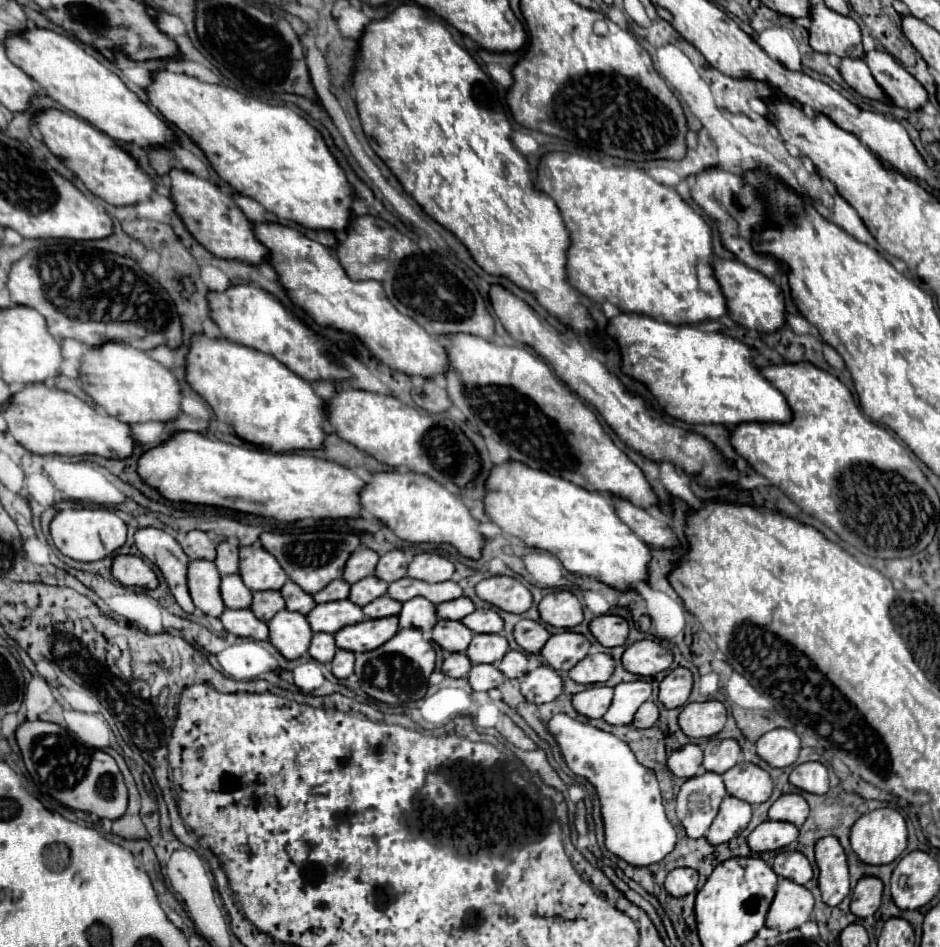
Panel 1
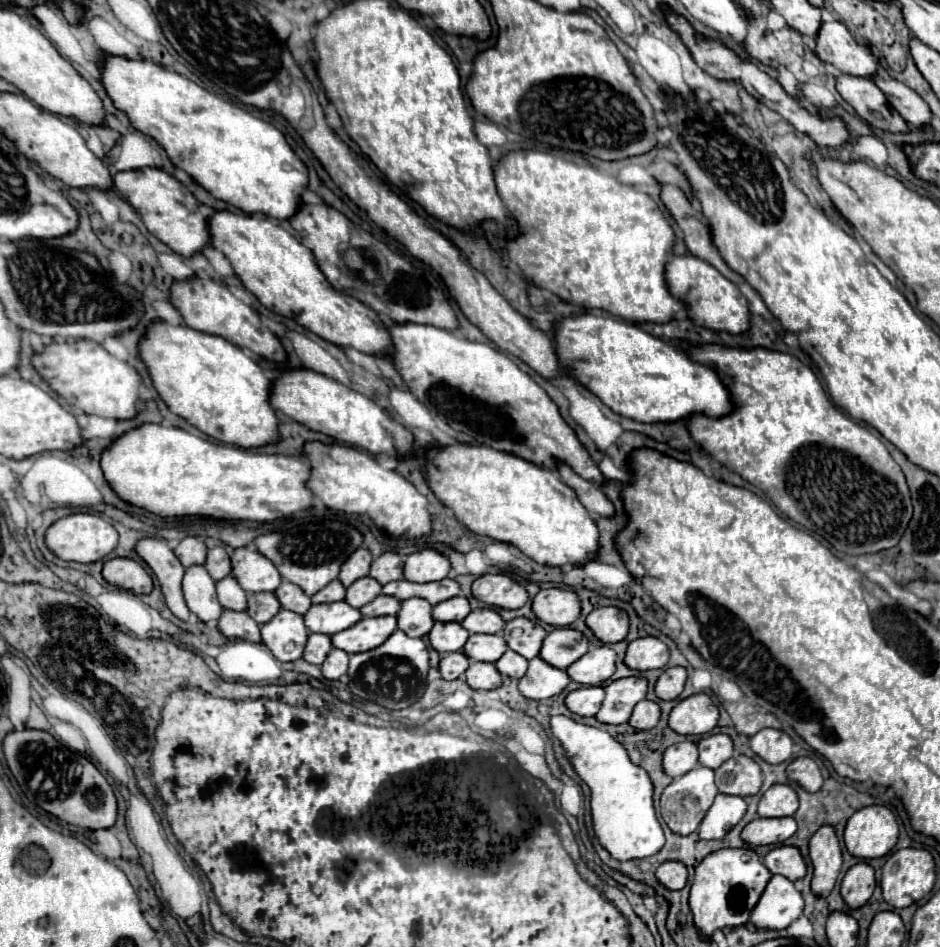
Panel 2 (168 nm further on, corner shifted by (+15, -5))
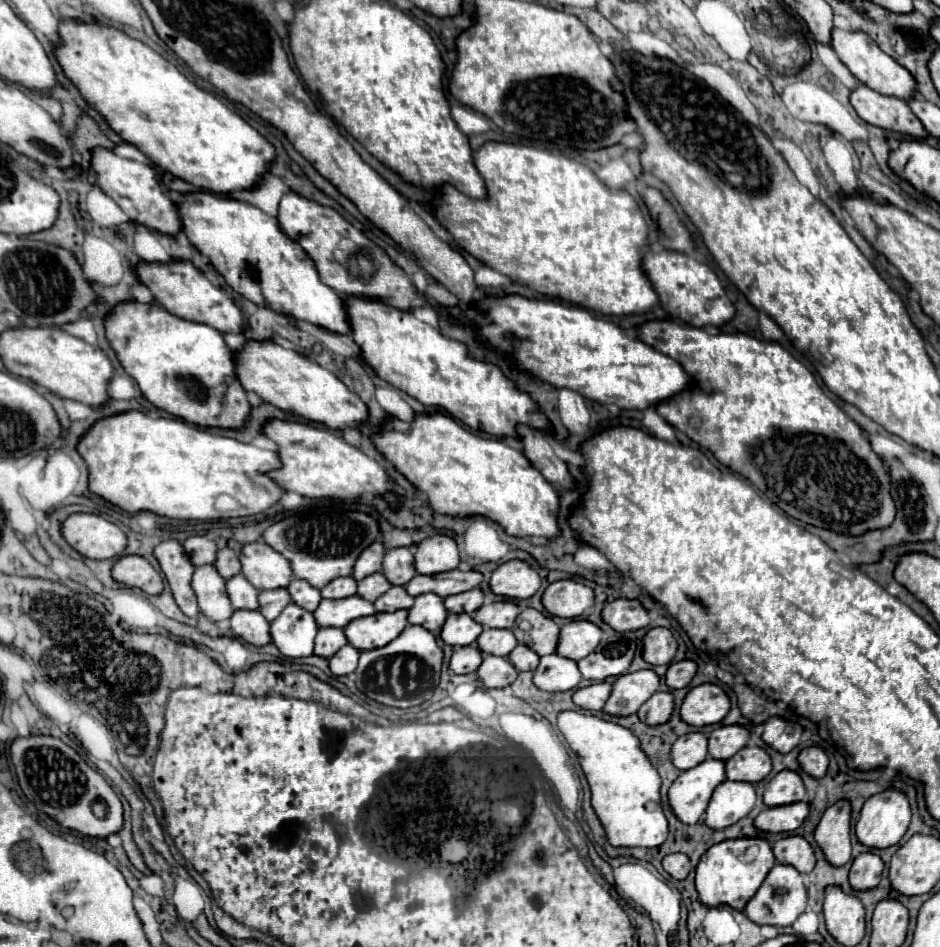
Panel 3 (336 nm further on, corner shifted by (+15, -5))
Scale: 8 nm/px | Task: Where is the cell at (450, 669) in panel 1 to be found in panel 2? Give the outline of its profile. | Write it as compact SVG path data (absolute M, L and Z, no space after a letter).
M450 652L450 654L442 654L438 670L440 676L444 680L456 680L464 674L464 670L468 668L468 658L462 652Z

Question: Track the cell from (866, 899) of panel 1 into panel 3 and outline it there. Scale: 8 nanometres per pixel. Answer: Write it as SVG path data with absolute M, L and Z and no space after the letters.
M864 852L854 858L850 870L850 884L854 890L870 890L876 888L884 870L884 862L878 854Z

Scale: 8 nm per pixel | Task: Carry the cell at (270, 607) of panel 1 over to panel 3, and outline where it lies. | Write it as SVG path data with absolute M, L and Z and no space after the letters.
M274 588L274 590L262 590L260 592L260 612L268 622L272 622L288 604L292 602L286 588Z

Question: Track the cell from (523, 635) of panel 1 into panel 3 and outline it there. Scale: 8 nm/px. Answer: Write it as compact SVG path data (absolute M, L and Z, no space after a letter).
M526 608L516 618L512 632L516 634L520 644L532 646L532 650L536 650L540 656L546 656L556 652L560 626L550 616L534 608Z

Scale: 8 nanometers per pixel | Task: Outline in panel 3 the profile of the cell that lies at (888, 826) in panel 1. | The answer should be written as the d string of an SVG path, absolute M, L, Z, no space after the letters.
M888 788L868 798L856 822L856 836L868 848L888 848L902 840L912 820L904 792Z

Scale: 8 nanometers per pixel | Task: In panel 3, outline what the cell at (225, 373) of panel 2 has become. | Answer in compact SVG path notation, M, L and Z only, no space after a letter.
M136 300L116 304L106 314L104 328L122 368L136 380L142 396L156 408L202 428L244 426L250 404L236 378L234 352L226 346L218 330L182 320L156 302L142 304Z

